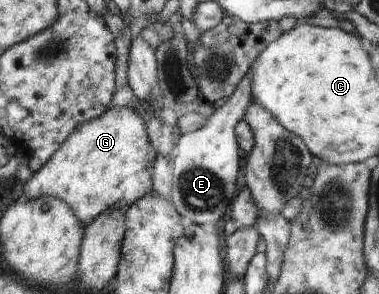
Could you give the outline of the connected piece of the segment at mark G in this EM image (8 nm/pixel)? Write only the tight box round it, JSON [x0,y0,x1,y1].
[17,105,156,223]

